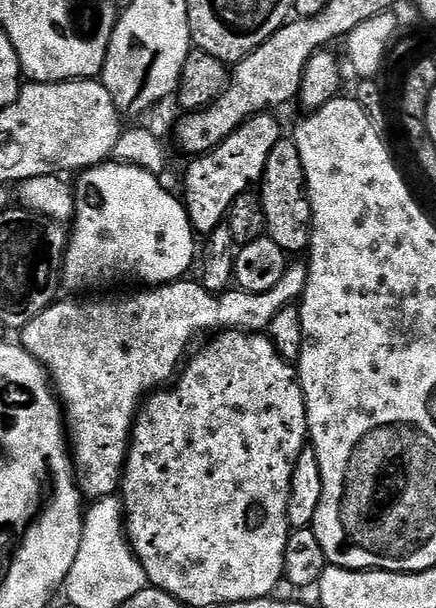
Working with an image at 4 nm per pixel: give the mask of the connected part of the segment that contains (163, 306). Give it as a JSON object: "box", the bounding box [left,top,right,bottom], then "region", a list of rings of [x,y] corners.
{"box":[20,262,307,501],"region":[[[290,262],[285,268],[283,277],[279,277],[279,285],[275,285],[263,293],[230,289],[221,292],[219,295],[213,295],[207,289],[203,289],[201,282],[193,280],[192,283],[191,280],[192,278],[186,277],[178,279],[175,283],[162,283],[160,287],[137,289],[137,292],[135,292],[134,295],[121,295],[118,299],[85,297],[82,298],[85,300],[80,303],[80,301],[77,300],[80,298],[69,297],[69,300],[67,300],[66,303],[64,303],[64,301],[58,301],[53,303],[47,309],[43,309],[43,313],[39,313],[39,317],[31,317],[31,321],[27,321],[27,325],[20,328],[20,346],[24,347],[27,353],[31,353],[31,357],[35,357],[39,360],[39,362],[45,367],[46,371],[49,372],[49,378],[55,388],[56,394],[59,396],[60,402],[63,404],[63,418],[67,424],[67,439],[71,444],[71,458],[76,474],[79,476],[81,494],[86,500],[96,501],[103,497],[107,497],[108,495],[118,494],[121,485],[121,477],[125,470],[125,457],[129,453],[129,440],[133,429],[133,420],[136,419],[137,412],[143,400],[146,398],[147,393],[152,393],[158,390],[162,385],[169,385],[174,382],[179,368],[186,362],[187,356],[190,354],[189,346],[192,345],[193,338],[195,338],[200,331],[220,333],[226,329],[236,329],[246,333],[264,332],[271,325],[271,321],[275,318],[275,313],[279,313],[285,307],[296,304],[298,300],[300,300],[307,283],[307,266],[304,262]]]}

